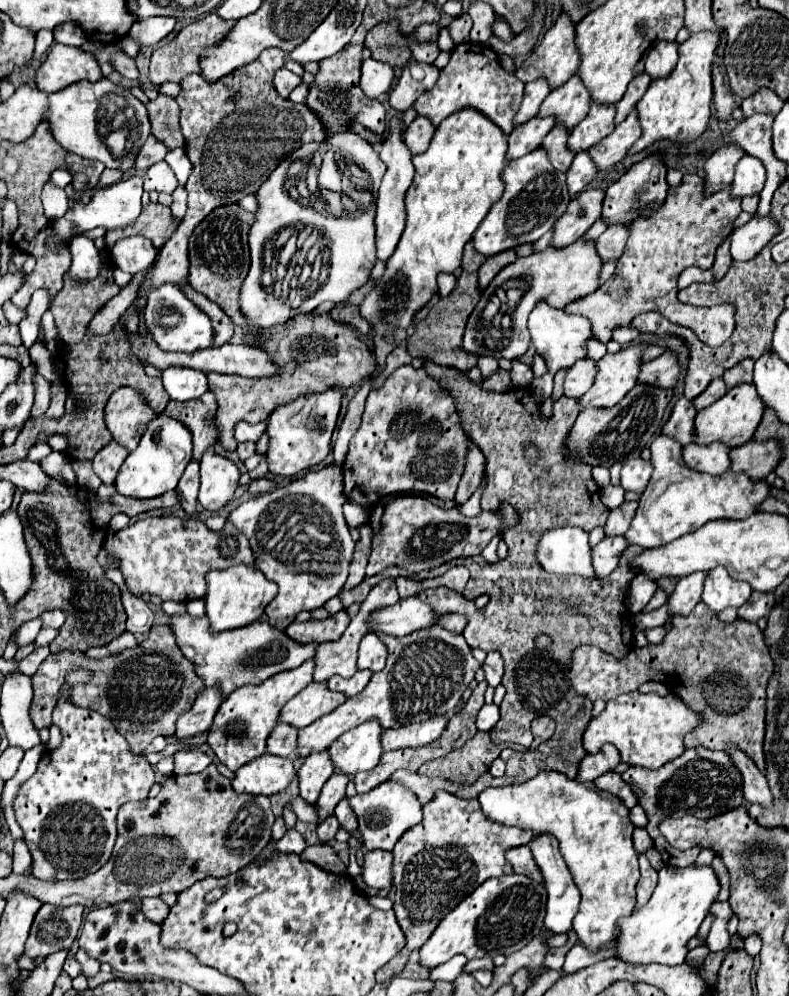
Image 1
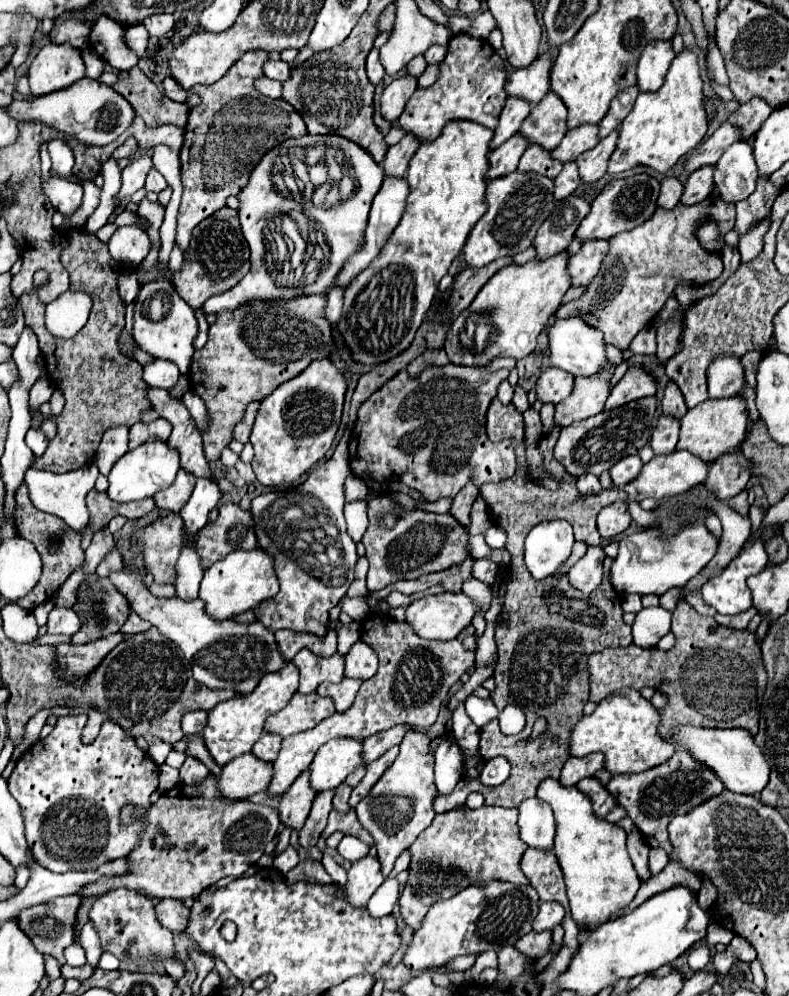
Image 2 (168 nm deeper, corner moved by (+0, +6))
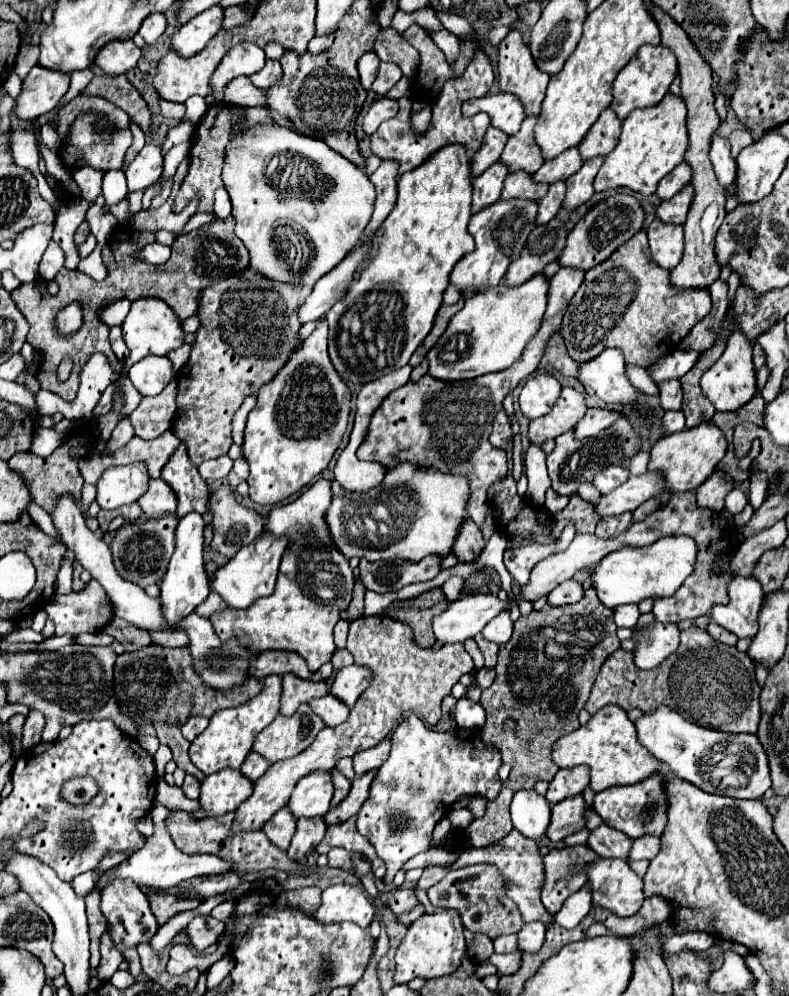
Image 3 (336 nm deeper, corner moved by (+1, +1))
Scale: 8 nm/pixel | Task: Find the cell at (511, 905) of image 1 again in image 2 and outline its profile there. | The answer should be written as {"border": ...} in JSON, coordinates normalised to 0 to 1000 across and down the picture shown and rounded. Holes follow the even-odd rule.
{"border":[[[620,886],[615,892],[594,890],[567,904],[554,904],[511,960],[511,968],[521,974],[556,972],[579,960],[627,954],[653,948],[660,940],[673,936],[673,928],[683,916],[683,900],[673,888],[653,892],[650,888]]]}

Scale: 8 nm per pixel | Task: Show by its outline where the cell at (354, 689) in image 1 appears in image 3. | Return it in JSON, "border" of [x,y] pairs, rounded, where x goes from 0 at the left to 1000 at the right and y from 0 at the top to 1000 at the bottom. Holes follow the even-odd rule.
{"border":[[[421,696],[403,700],[398,704],[393,704],[393,710],[398,712],[398,716],[403,716],[413,728],[426,730],[431,726],[436,726],[441,722],[444,712],[439,712],[439,708],[433,708],[433,704],[428,704],[428,700],[423,700]]]}

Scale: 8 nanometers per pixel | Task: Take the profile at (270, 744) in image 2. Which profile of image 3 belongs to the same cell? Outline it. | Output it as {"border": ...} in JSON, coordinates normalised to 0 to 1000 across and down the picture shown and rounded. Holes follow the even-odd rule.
{"border":[[[317,756],[314,760],[312,760],[312,764],[309,764],[309,768],[304,770],[304,774],[312,778],[312,780],[317,780],[319,784],[324,784],[327,780],[332,780],[335,776],[337,776],[337,772],[342,770],[342,766],[335,762],[335,760],[327,760],[327,756]]]}

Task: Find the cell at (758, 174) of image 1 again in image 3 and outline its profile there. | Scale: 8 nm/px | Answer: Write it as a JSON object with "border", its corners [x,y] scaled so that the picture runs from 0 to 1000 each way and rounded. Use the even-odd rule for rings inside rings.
{"border":[[[905,136],[902,138],[902,150],[900,150],[900,160],[907,172],[907,180],[918,190],[920,196],[920,212],[928,212],[935,206],[935,198],[930,198],[928,190],[930,190],[930,180],[935,176],[935,166],[933,160],[925,154],[925,144],[918,138]]]}

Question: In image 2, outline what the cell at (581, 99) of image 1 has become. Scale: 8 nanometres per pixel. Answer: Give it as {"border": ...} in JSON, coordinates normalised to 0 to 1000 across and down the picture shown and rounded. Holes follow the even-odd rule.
{"border":[[[696,92],[670,112],[655,135],[668,139],[670,145],[681,145],[688,151],[701,151],[719,135],[716,118],[719,118],[716,104],[708,100],[708,96]]]}

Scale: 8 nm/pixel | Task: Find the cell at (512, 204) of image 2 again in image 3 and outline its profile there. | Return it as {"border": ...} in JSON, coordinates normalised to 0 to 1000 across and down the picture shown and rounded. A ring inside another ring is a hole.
{"border":[[[629,202],[629,206],[619,206],[619,210],[611,210],[598,216],[593,232],[603,242],[603,248],[598,254],[586,258],[573,274],[570,284],[586,292],[586,294],[601,294],[608,292],[613,286],[626,288],[634,284],[634,280],[641,276],[644,268],[654,258],[662,254],[667,240],[672,232],[679,228],[679,216],[682,216],[682,202]]]}

